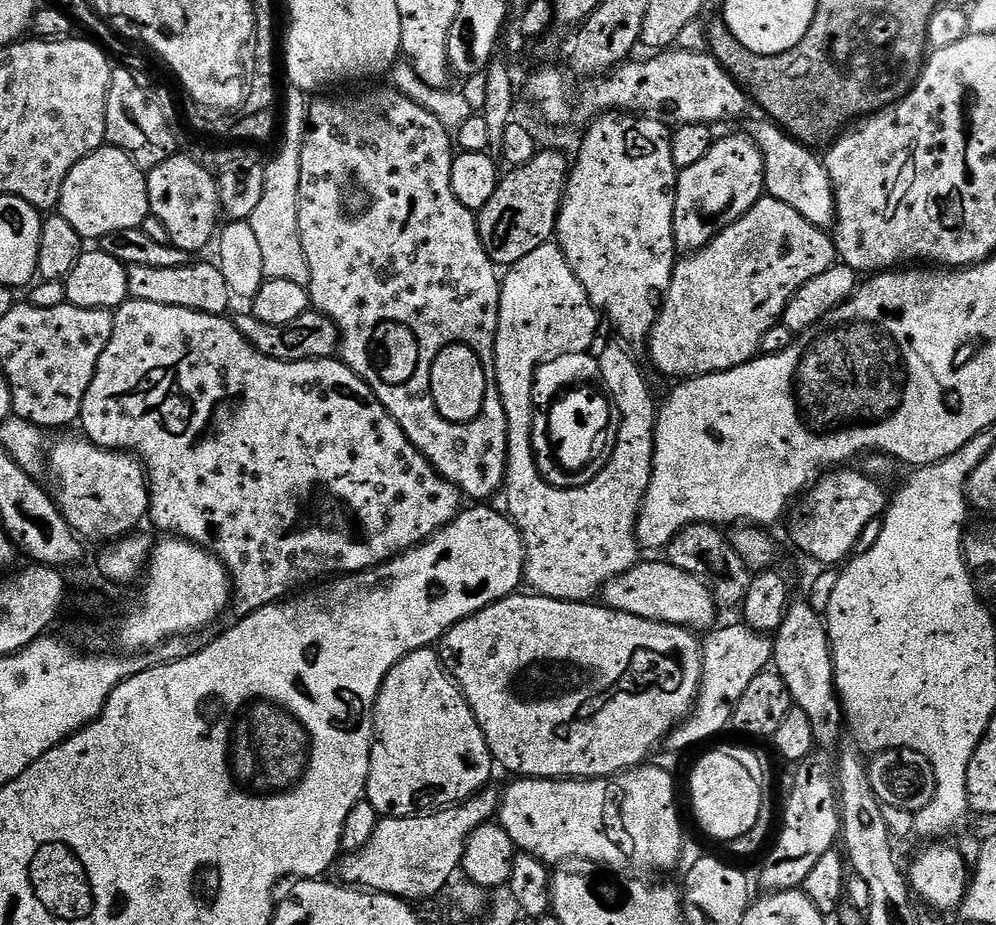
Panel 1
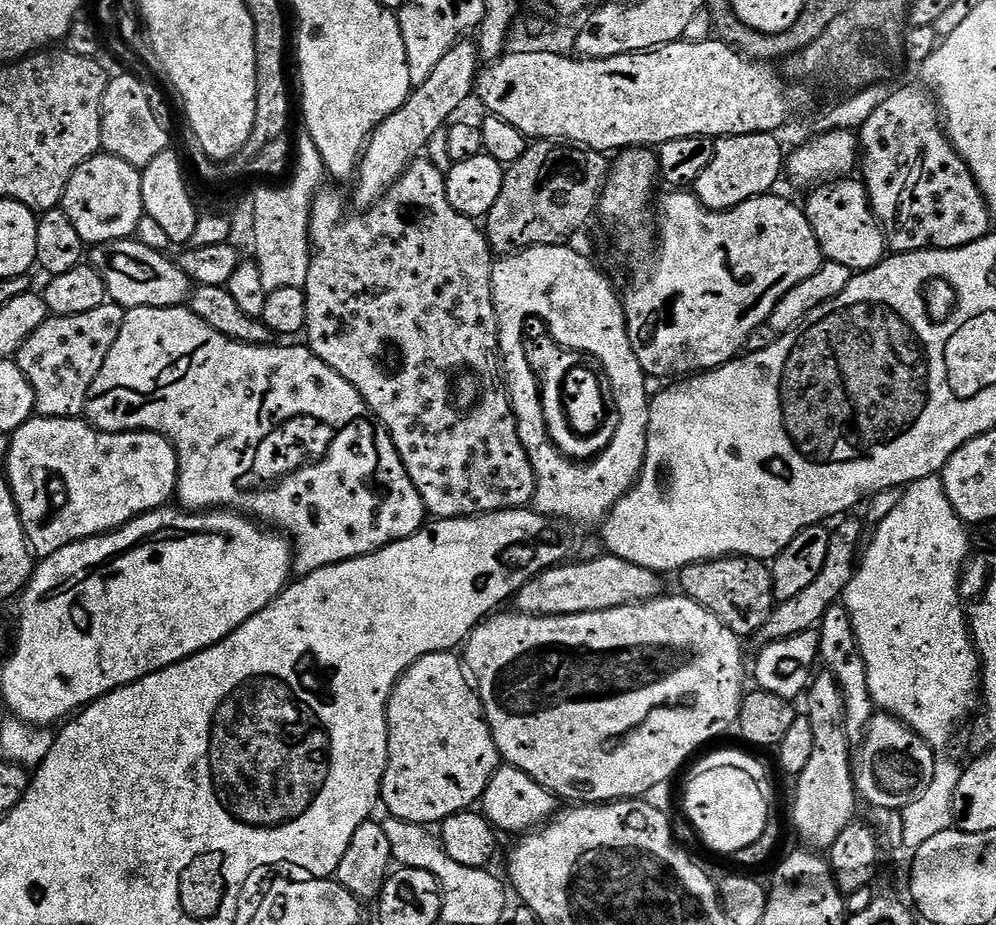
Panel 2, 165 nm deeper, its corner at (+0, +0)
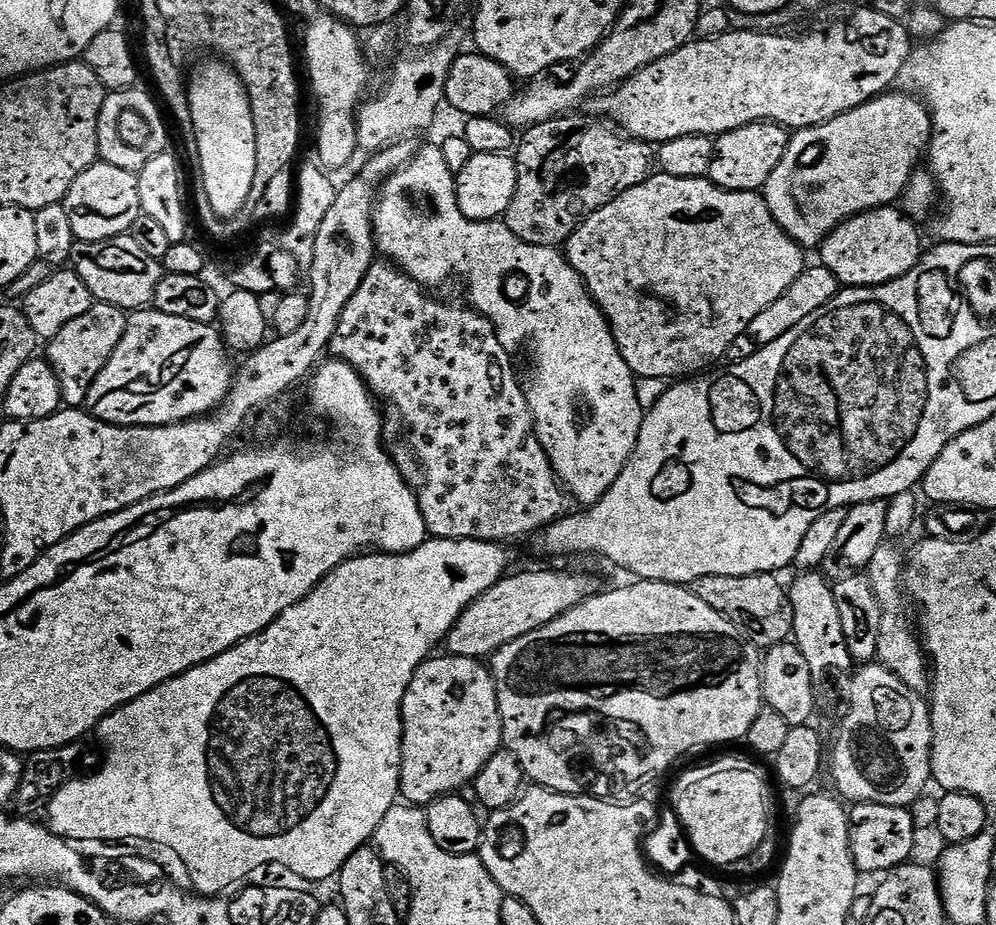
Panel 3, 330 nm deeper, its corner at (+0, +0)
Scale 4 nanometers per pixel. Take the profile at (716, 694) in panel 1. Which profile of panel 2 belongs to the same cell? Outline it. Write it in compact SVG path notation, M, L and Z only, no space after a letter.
M854 516L845 517L837 524L839 525L836 530L834 528L830 534L831 542L827 548L826 563L822 566L822 573L818 574L818 577L814 578L810 585L806 586L805 590L802 590L796 597L781 600L773 607L766 626L762 626L755 634L755 639L760 640L761 645L770 644L773 640L785 640L787 636L794 634L811 631L819 625L830 605L837 603L843 595L856 569L860 548L858 544L862 538L862 526L864 527L864 524L861 519L859 521L854 519Z

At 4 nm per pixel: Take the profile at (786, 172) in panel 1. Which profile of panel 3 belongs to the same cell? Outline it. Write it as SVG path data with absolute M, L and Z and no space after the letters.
M899 207L875 208L842 222L818 249L819 263L834 274L844 288L882 286L902 278L920 261L920 232L917 221L905 216Z

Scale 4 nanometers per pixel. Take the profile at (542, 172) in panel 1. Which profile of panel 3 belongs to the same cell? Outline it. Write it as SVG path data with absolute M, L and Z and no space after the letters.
M580 115L535 124L521 140L519 137L514 152L518 186L506 223L522 242L547 248L567 245L576 227L590 214L653 175L654 152L643 140L621 134L603 119L587 120Z

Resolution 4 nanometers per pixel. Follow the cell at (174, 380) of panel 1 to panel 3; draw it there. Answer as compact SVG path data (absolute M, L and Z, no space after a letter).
M155 310L133 311L126 334L122 334L122 342L118 342L118 350L110 354L110 362L106 362L102 374L94 378L94 386L90 386L86 410L102 422L120 424L123 428L157 428L209 415L224 403L232 388L231 358L223 336L211 324L190 322L190 318L174 318Z

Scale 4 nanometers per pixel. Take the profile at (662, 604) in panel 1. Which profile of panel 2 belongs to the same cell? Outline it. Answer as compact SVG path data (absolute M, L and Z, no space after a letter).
M601 554L597 560L585 564L565 562L540 572L515 594L514 608L522 616L565 616L583 612L614 610L627 604L642 604L661 595L661 573L646 570L646 566L634 566L617 556Z

